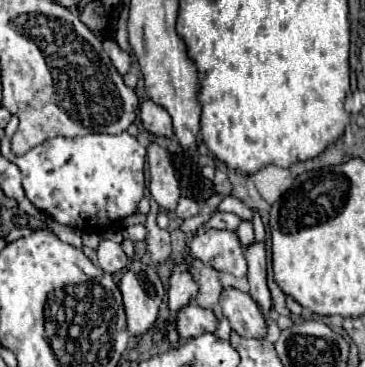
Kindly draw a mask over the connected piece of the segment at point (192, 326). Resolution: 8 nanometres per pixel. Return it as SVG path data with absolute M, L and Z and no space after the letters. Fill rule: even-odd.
M191 301L185 309L181 309L177 317L177 331L181 339L199 337L203 333L215 333L217 325L219 325L217 315L211 309L199 307L195 301Z

